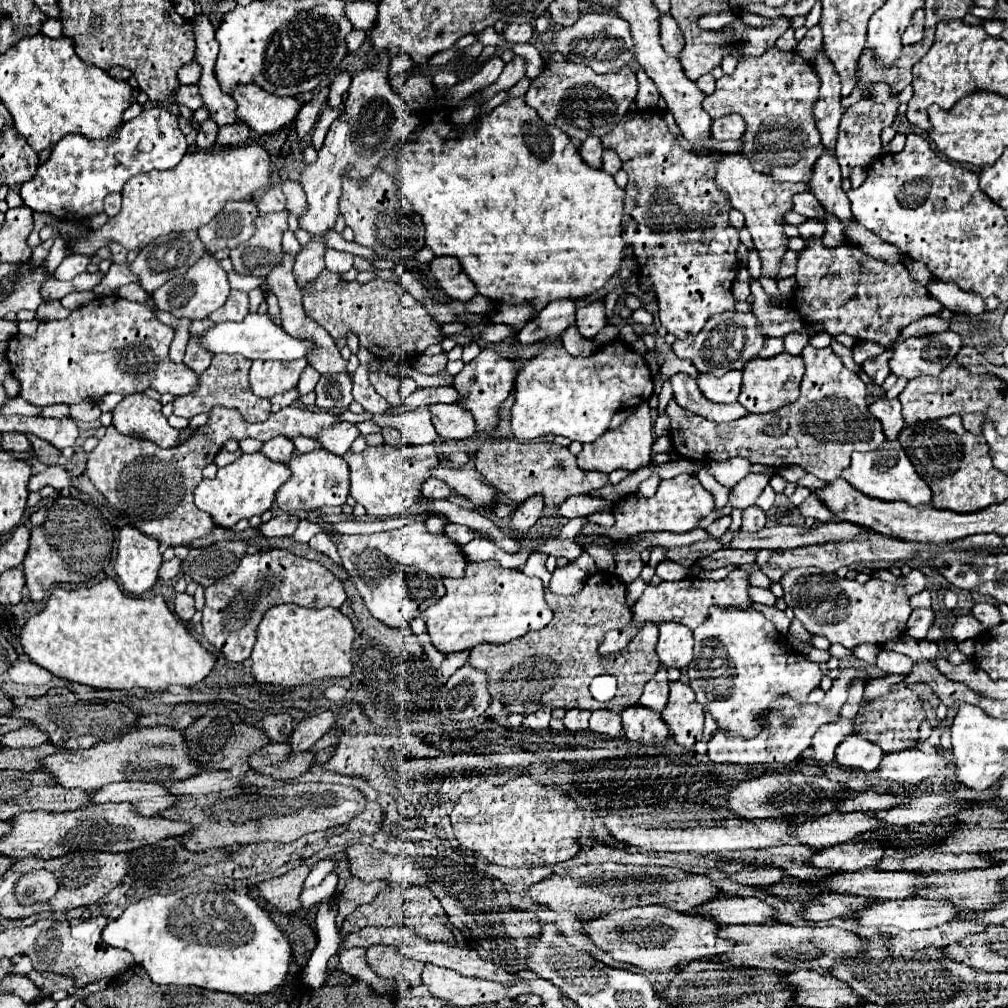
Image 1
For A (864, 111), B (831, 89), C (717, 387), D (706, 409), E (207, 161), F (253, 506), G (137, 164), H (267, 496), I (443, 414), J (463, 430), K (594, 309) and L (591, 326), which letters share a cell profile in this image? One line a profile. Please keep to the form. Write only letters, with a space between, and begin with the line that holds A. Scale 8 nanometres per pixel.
A
B
C
D
E
F H
G
I J
K L

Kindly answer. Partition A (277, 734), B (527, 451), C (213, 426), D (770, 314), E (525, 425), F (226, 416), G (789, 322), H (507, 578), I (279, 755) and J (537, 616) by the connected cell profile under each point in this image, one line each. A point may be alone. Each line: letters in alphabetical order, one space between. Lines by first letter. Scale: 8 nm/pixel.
A
B
C F
D G
E
H J
I

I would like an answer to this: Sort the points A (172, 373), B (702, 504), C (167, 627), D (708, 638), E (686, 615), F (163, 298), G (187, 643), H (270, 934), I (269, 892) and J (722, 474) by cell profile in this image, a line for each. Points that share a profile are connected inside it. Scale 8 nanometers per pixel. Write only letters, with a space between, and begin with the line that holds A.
A
B
C G
D
E
F
H
I
J

